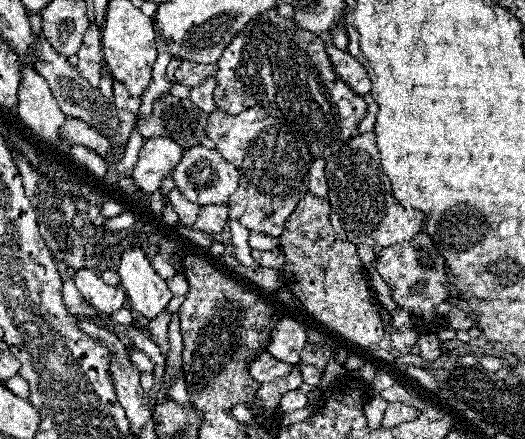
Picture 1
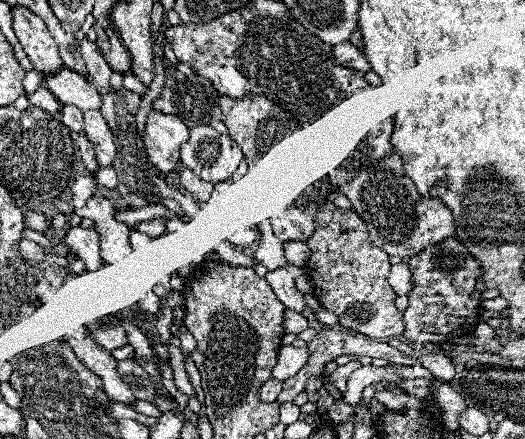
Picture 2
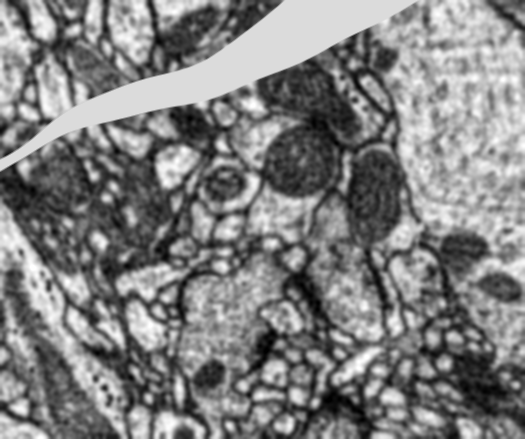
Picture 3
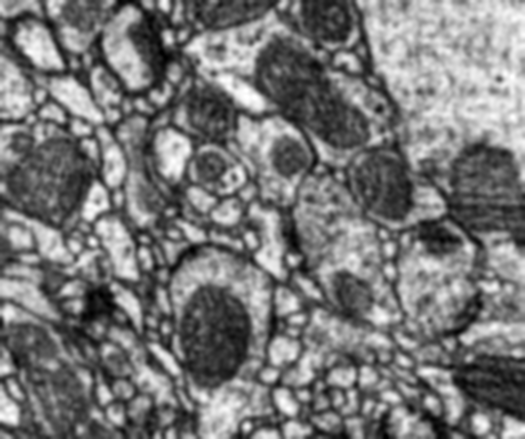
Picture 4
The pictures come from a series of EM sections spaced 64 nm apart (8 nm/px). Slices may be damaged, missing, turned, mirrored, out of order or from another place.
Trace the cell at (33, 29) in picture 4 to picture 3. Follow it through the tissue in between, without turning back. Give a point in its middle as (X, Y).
(55, 96)

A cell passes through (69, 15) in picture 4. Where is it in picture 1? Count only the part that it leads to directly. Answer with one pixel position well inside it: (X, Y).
(65, 20)

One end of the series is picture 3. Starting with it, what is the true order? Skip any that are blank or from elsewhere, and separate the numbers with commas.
3, 1, 2, 4

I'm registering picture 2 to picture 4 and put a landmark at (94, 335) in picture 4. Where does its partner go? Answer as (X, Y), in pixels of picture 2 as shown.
(102, 346)

